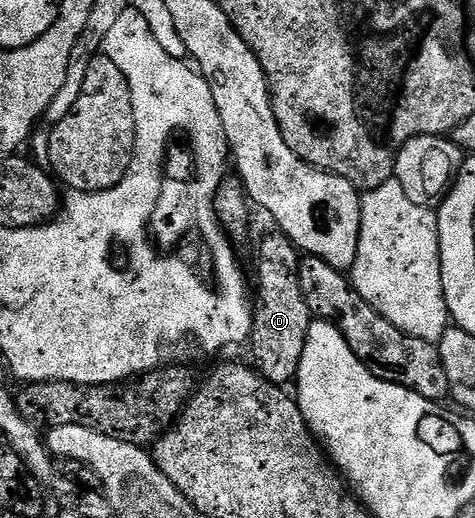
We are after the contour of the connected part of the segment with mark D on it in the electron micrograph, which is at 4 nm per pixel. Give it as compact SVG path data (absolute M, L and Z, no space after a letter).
M282 232L274 233L259 246L259 299L253 302L250 361L265 380L288 384L296 381L313 315L299 283L300 251Z

